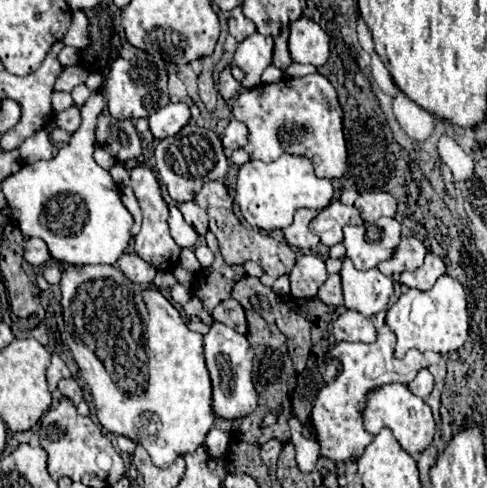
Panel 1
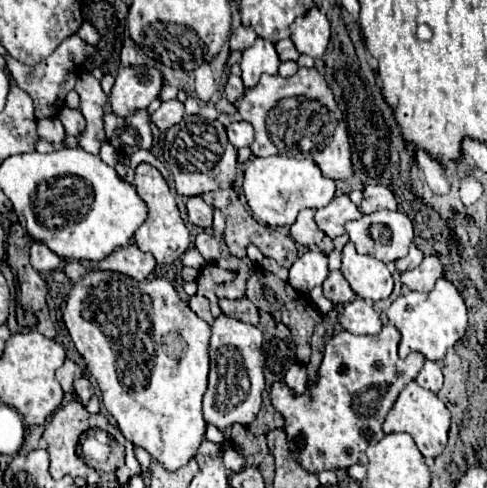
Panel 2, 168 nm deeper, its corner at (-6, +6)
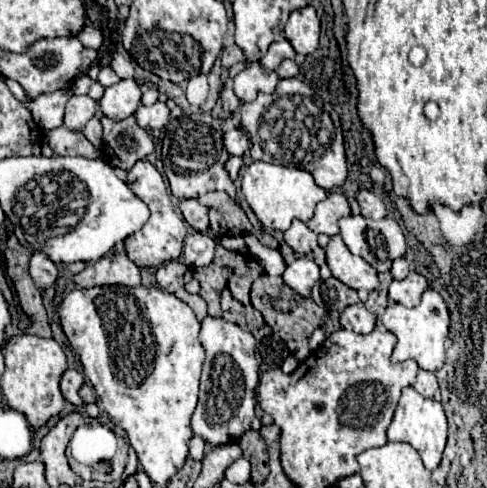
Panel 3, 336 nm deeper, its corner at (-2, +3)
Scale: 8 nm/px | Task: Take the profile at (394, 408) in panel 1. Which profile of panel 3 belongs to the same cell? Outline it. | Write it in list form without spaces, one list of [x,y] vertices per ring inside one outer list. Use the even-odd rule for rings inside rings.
[[[406,386],[402,390],[398,408],[394,412],[394,420],[388,428],[388,440],[390,442],[406,442],[406,444],[414,446],[418,450],[426,470],[436,470],[440,466],[442,452],[446,446],[446,432],[448,432],[448,424],[446,424],[446,414],[444,414],[442,404],[436,400],[424,398],[412,386]]]

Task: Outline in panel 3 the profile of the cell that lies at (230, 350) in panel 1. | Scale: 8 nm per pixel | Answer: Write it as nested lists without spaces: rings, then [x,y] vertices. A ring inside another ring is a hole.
[[[206,316],[202,320],[200,344],[206,350],[206,360],[200,378],[200,398],[192,414],[192,430],[210,446],[238,442],[244,432],[252,428],[256,386],[259,383],[260,364],[254,356],[257,342],[248,330],[224,320]]]

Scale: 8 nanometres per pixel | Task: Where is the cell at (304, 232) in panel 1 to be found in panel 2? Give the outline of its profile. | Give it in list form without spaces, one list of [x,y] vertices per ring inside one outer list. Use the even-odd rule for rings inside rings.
[[[302,209],[298,213],[298,219],[294,221],[290,235],[296,243],[300,243],[304,247],[314,247],[322,241],[324,231],[320,231],[316,221],[314,221],[314,209]]]

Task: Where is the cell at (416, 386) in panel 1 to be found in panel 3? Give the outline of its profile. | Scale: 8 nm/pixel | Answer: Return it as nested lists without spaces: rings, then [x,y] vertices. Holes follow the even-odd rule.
[[[420,370],[418,372],[418,378],[414,382],[414,390],[420,392],[422,396],[426,398],[432,398],[438,390],[438,382],[436,382],[436,376],[432,372],[426,372],[426,370]]]

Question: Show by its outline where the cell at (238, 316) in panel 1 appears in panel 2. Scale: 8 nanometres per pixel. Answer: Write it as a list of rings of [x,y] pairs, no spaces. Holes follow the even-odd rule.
[[[246,297],[230,301],[230,299],[220,299],[220,309],[224,315],[240,319],[244,323],[252,323],[258,325],[258,309],[252,301],[248,301]]]

